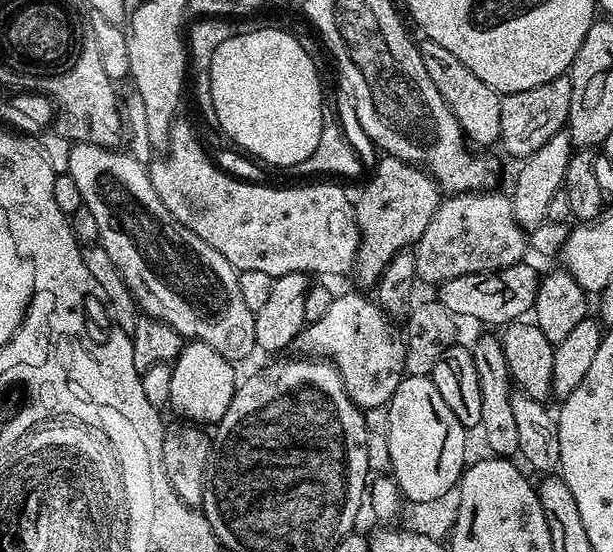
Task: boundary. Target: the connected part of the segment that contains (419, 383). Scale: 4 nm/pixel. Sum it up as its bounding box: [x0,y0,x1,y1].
[387,375,467,503]

